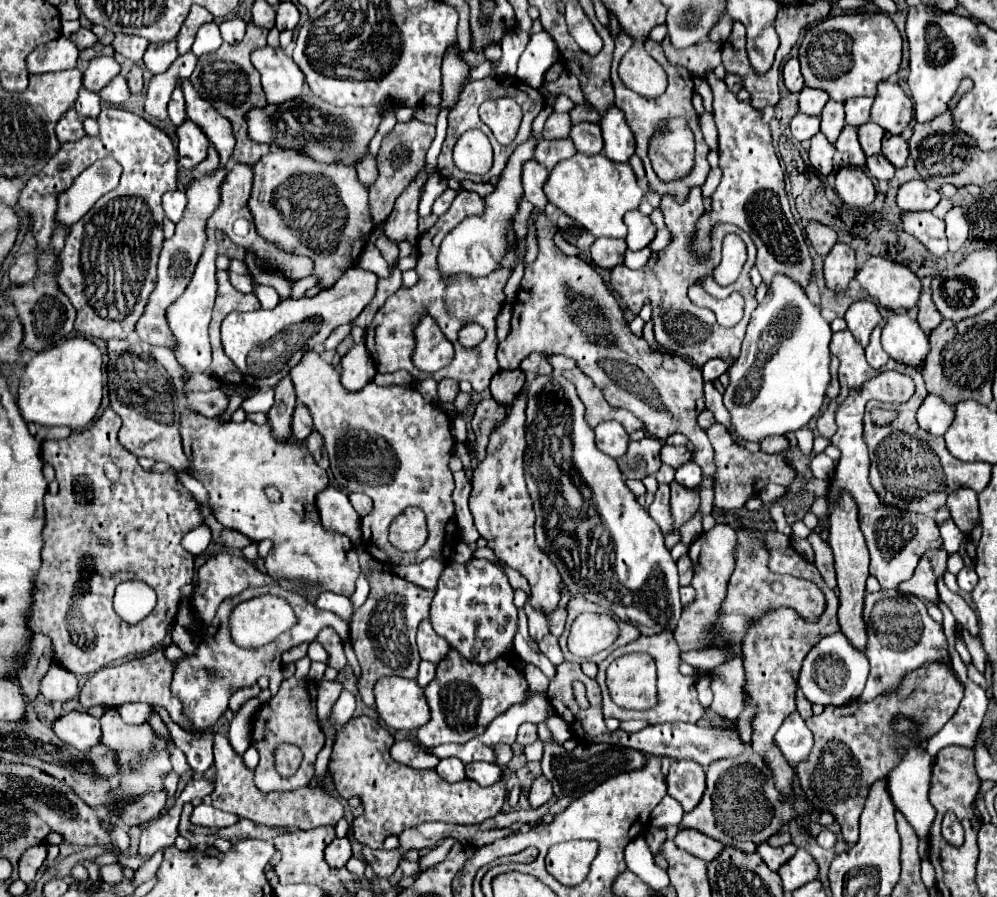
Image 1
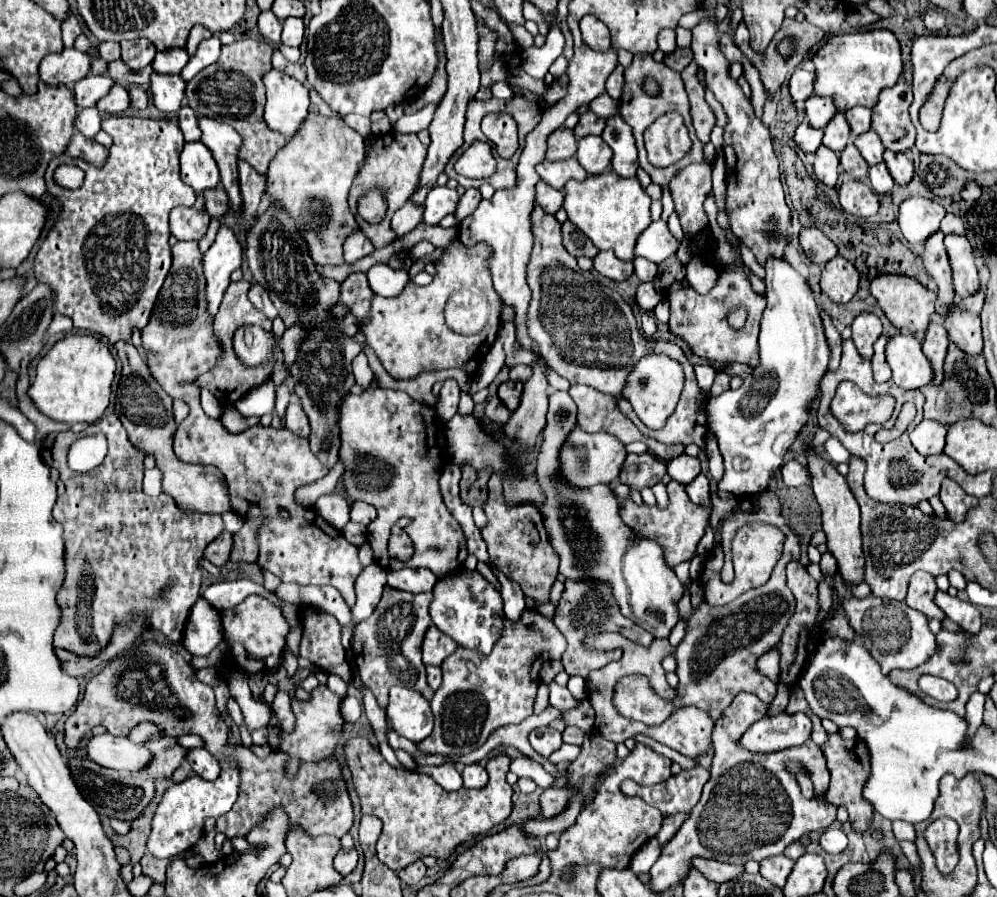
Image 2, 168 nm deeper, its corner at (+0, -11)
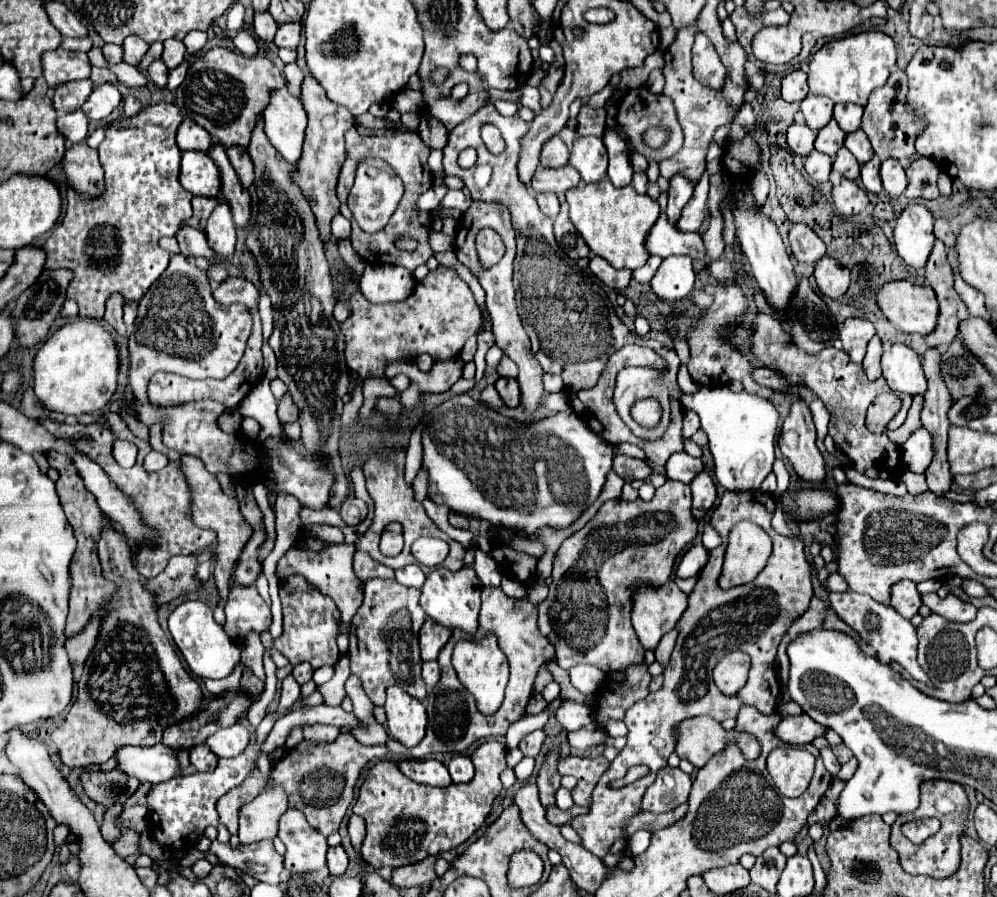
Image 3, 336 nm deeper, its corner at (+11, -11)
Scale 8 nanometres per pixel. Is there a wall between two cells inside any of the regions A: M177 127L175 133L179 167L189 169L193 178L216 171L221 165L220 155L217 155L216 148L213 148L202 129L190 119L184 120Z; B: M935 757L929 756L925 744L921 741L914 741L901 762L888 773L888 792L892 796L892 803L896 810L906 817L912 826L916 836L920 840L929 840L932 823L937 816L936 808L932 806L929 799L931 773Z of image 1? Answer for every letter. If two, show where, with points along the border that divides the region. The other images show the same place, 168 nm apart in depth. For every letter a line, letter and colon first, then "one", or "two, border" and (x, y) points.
A: two, border (210, 142), (205, 157), (189, 169)
B: one

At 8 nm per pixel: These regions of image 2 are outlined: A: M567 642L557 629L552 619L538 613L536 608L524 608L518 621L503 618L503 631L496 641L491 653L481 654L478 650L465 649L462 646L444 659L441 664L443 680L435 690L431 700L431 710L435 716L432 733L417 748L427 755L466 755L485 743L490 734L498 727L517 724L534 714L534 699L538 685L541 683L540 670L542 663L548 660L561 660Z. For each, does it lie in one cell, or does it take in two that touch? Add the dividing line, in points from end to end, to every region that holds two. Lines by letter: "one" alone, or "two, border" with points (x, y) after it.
A: one

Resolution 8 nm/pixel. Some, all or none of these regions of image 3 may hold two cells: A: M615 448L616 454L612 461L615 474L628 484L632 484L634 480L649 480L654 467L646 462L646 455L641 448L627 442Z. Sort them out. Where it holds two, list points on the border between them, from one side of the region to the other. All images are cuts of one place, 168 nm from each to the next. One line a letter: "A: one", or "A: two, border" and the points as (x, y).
A: two, border (616, 454), (622, 453), (645, 460)

